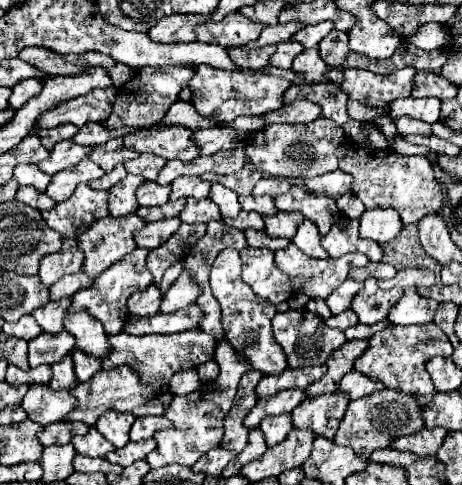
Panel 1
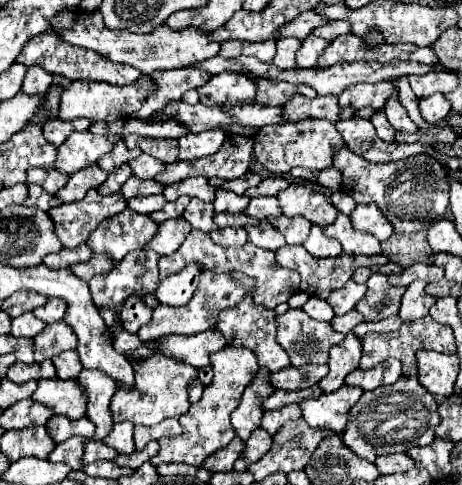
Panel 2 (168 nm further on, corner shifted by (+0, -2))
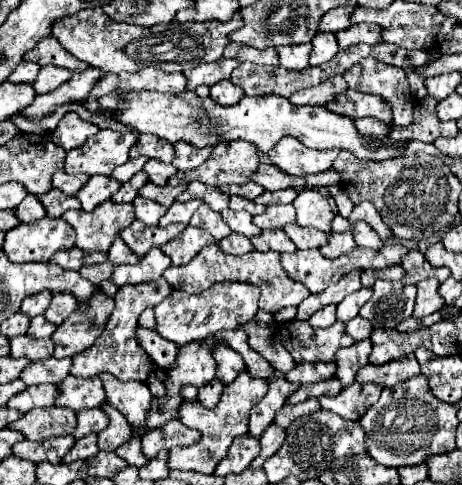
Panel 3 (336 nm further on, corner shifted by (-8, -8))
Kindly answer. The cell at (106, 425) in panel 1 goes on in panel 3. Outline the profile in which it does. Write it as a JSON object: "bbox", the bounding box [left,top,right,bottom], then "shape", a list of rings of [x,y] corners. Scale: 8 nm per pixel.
{"bbox":[118,436,148,466],"shape":[[[132,436],[126,444],[122,444],[118,450],[118,456],[122,456],[130,466],[144,466],[148,464],[148,458],[142,454],[142,446],[140,446],[140,436]]]}

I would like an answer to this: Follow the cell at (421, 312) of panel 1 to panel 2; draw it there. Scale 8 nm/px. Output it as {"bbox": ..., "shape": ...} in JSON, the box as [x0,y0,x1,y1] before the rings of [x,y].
{"bbox":[398,280,436,322],"shape":[[[416,280],[406,288],[406,292],[402,296],[400,314],[398,314],[402,318],[402,322],[414,322],[414,320],[428,316],[428,310],[436,302],[436,298],[424,294],[424,286],[426,286],[426,282]]]}

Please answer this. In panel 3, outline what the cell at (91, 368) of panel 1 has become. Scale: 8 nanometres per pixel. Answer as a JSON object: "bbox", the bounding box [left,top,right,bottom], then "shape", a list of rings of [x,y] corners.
{"bbox":[98,404,132,452],"shape":[[[104,404],[102,410],[108,414],[110,424],[102,432],[98,432],[98,446],[100,450],[112,452],[132,438],[132,430],[128,428],[128,424],[124,424],[124,416],[120,416],[114,408],[108,408],[108,404]]]}

